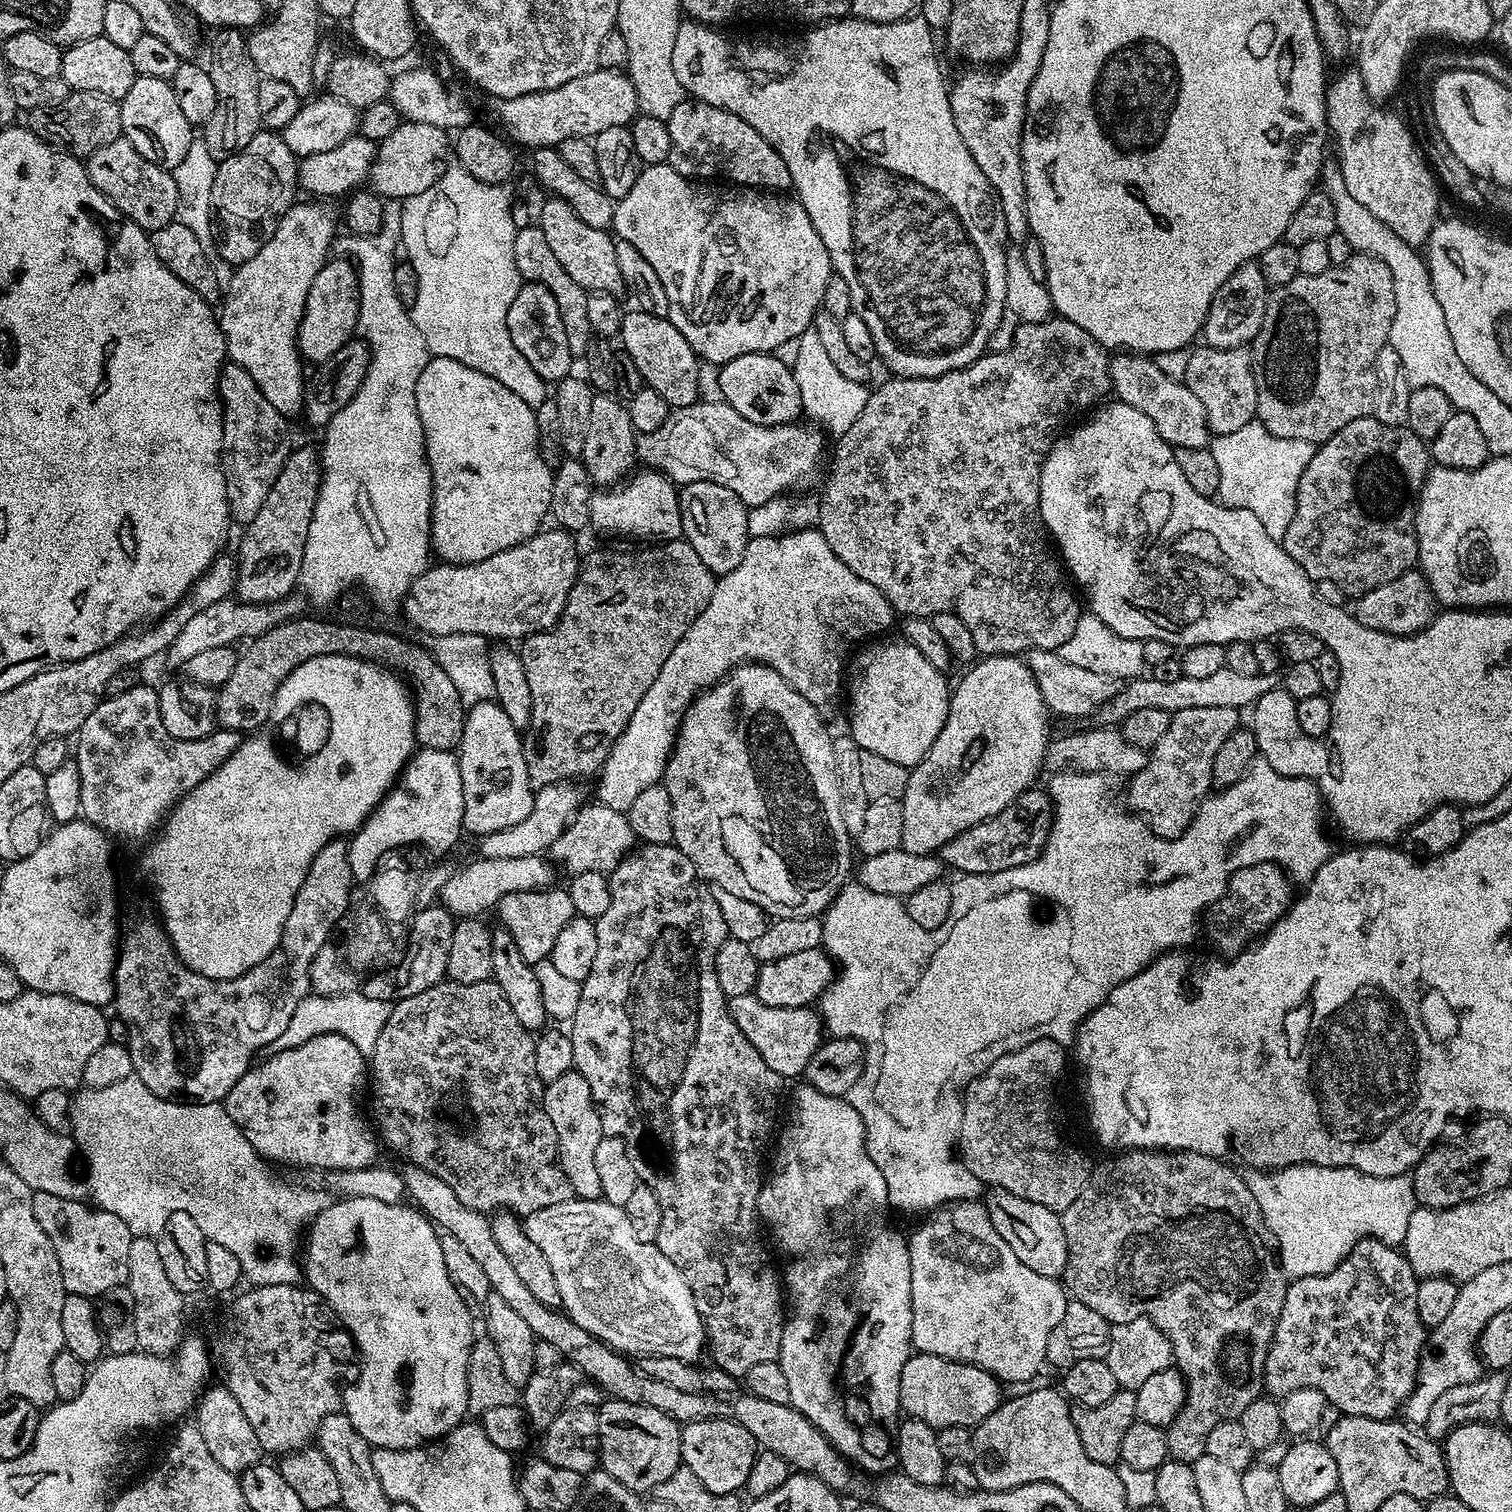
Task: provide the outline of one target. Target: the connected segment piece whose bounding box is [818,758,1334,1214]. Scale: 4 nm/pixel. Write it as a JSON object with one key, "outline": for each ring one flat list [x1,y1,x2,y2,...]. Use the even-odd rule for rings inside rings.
{"outline":[[1263,758,1253,760,1244,777,1238,782,1205,796,1192,824,1177,840,1164,840,1157,836,1139,815,1129,814,1122,804,1120,809,1120,804,1108,783,1109,777,1098,772,1060,770,1052,780,1052,788,1050,787,1052,829,1044,843,1042,854,1034,858,1034,862,1014,866,1010,870,961,875,960,881,951,885,950,914,941,928,918,926,918,922,910,918,905,901,901,897,872,892,859,882,845,884,828,911,823,913,822,947,832,957,838,971,832,985,820,995,818,1011,829,1037,850,1038,864,1045,864,1073,848,1091,846,1098,862,1118,866,1150,874,1166,882,1170,882,1178,886,1178,888,1202,893,1209,901,1208,904,1212,927,1214,953,1202,981,1199,980,1180,974,1178,974,1174,970,1174,957,1152,960,1132,964,1129,962,1093,972,1081,977,1080,983,1072,987,1072,994,1062,998,1062,998,1058,1039,1040,1056,1040,1059,1044,1067,1045,1080,1029,1080,1023,1107,998,1114,986,1126,982,1128,978,1134,978,1134,974,1141,972,1147,964,1151,964,1156,957,1164,955,1165,952,1188,946,1184,944,1190,943,1192,935,1196,932,1196,923,1200,920,1199,912,1206,911,1211,904,1212,907,1219,905,1228,889,1230,878,1238,870,1246,870,1259,864,1276,864,1283,868,1293,881,1307,882,1334,851,1334,845,1328,841,1328,836,1324,833,1326,812,1322,807,1322,797,1316,782,1299,776,1278,774,1278,770,1274,770,1274,766,1270,766,1270,762]]}

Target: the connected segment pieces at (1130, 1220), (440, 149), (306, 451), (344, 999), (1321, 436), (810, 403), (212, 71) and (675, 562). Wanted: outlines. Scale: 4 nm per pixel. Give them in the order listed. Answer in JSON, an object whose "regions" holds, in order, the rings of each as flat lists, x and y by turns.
{"regions":[[[1128,1150,1120,1156,1100,1177,1093,1179,1082,1190,1082,1194,1078,1194,1078,1198,1074,1198,1074,1202,1070,1202,1068,1209,1061,1215,1062,1230,1066,1234,1066,1250,1068,1251,1068,1266,1067,1271,1072,1272,1072,1288,1070,1284,1070,1292,1075,1299,1080,1300,1086,1306,1090,1306,1090,1310,1098,1310,1098,1314,1102,1314,1102,1318,1106,1318,1111,1325,1121,1324,1127,1320,1133,1320,1137,1314,1148,1317,1154,1322,1154,1326,1158,1326,1158,1330,1162,1330,1166,1334,1166,1338,1172,1343,1172,1359,1175,1367,1180,1369,1180,1373,1184,1375,1188,1389,1184,1395,1184,1404,1180,1407,1180,1412,1168,1423,1168,1454,1169,1457,1183,1464,1194,1463,1198,1458,1206,1455,1206,1438,1210,1438,1210,1430,1214,1430,1214,1426,1219,1426,1221,1422,1227,1420,1239,1420,1242,1410,1246,1410,1246,1406,1250,1406,1250,1402,1261,1399,1264,1392,1264,1363,1268,1357,1268,1350,1274,1338,1274,1330,1278,1326,1278,1318,1282,1314,1282,1302,1286,1302,1286,1290,1288,1289,1289,1281,1286,1279,1284,1269,1280,1266,1280,1258,1276,1247,1276,1238,1266,1226,1262,1210,1258,1206,1258,1202,1254,1198,1254,1194,1248,1188,1248,1181,1243,1175,1239,1176,1230,1165,1224,1164,1223,1159,1214,1156,1203,1156,1197,1152,1170,1152,1167,1150]],[[401,122,394,134,379,141,370,177,371,191,378,197,403,202,414,194,422,194,422,190,430,190,444,173,449,160,450,136,445,129,426,126,426,122]],[[293,447,286,462,266,494,254,522,243,525,236,559,235,595,245,604,272,604,297,591,302,570,302,550,306,548,306,530,314,516,314,502,320,489,320,454,315,447]],[[363,991,346,993,343,996,317,996,309,994,302,1002,298,1002,298,1010,294,1010,294,1018,290,1018,286,1030,263,1048,263,1057,273,1056,282,1050,302,1046,302,1042,310,1042,310,1038,321,1036,323,1032,342,1034,342,1038,350,1038,354,1046,365,1054,370,1054,378,1042,378,1034,382,1034,382,1026,386,1026,386,1018,390,1018,392,1004,387,1000,370,998]],[[1353,254,1350,262,1337,264,1326,274,1294,277,1284,288,1271,289,1262,326,1252,341,1252,373,1261,424,1278,438,1298,438,1319,446,1342,426,1372,415,1376,393,1378,350,1389,347,1388,335,1394,322,1394,278,1386,262,1376,256]],[[815,327,806,329,800,335,799,340,795,341,795,348,794,371,798,390,802,394,804,412,812,415,817,420,813,421,822,426,825,433,833,432,833,437,836,438,846,434,846,430,850,430,850,426,854,426,858,414,862,414,862,406,866,406,868,401,869,389,858,382,850,382,850,378,845,378,834,366,833,360,826,355,826,349,822,346]],[[222,28,213,36,216,37,212,40,212,53,209,54,208,60,206,59,206,67,210,79,214,82,216,105,214,114,209,118,208,123,203,125,202,139,212,157,219,162,228,156,233,156,238,150,242,150,242,146,246,146,250,138,254,138,254,134,261,131,262,125,258,114,258,86,262,77,260,71,254,66,254,58,250,58,248,38,241,29]],[[681,538,678,540,666,540,653,543,651,546,636,546,633,552,619,552,616,548,608,548,605,552,592,552,583,557,580,572,576,575,574,586,570,590,570,596,566,598,566,606,560,615,560,621,553,628,547,628,545,632,536,632,532,636,525,636,519,645,520,661,522,670,526,670,526,678,530,681,530,702,532,703,532,718,523,733,526,770,529,771,529,782,537,789,545,788,551,784,563,784,575,781,575,776,588,776,599,773,600,767,604,765,604,759,610,754,614,742,626,730,626,722,630,722,630,714,642,702,642,694,650,690,650,686,658,678,662,671,662,665,666,658,670,658,674,646,690,630,694,618,706,610,706,602,714,594,714,586,717,577,713,576,711,570,698,558,694,546]]]}

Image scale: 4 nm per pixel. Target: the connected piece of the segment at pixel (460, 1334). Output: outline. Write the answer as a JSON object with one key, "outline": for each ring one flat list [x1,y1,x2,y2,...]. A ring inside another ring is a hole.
{"outline":[[340,1198,329,1203,322,1214,318,1214,306,1232,302,1244,302,1276,307,1287,313,1293,317,1292,330,1307,336,1311,336,1316,348,1327,354,1343,360,1347,360,1356,364,1365,360,1368,360,1377,356,1380,356,1388,343,1393,342,1411,354,1422,354,1430,366,1438,372,1448,389,1448,390,1450,406,1450,418,1448,431,1441,439,1440,452,1429,457,1428,468,1412,468,1395,466,1394,466,1362,472,1349,474,1333,472,1333,472,1316,466,1301,460,1297,454,1282,450,1282,450,1274,446,1274,446,1262,442,1262,442,1246,438,1229,427,1216,416,1206,401,1202,391,1204,380,1202,378,1198]]}

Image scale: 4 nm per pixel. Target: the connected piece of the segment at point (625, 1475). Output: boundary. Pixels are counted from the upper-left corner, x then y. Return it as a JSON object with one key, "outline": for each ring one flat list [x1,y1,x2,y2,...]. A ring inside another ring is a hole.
{"outline":[[605,1399,598,1409,599,1467,631,1492,651,1493,682,1467,680,1429,674,1418,662,1414,662,1410,654,1410,654,1406]]}

